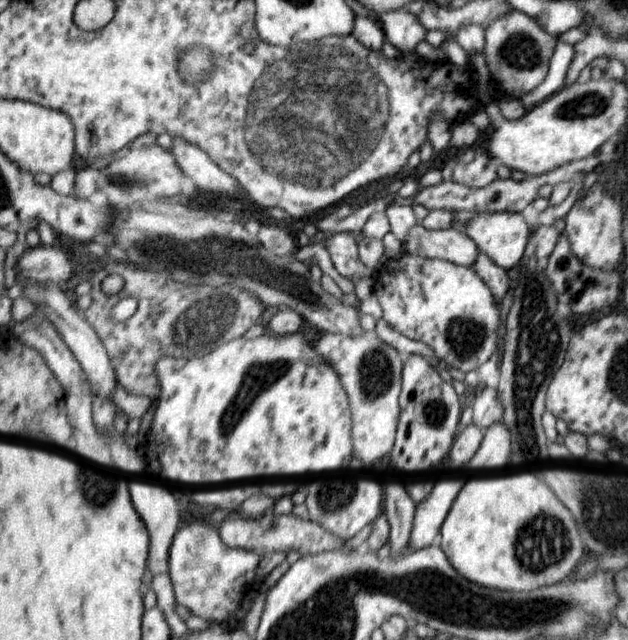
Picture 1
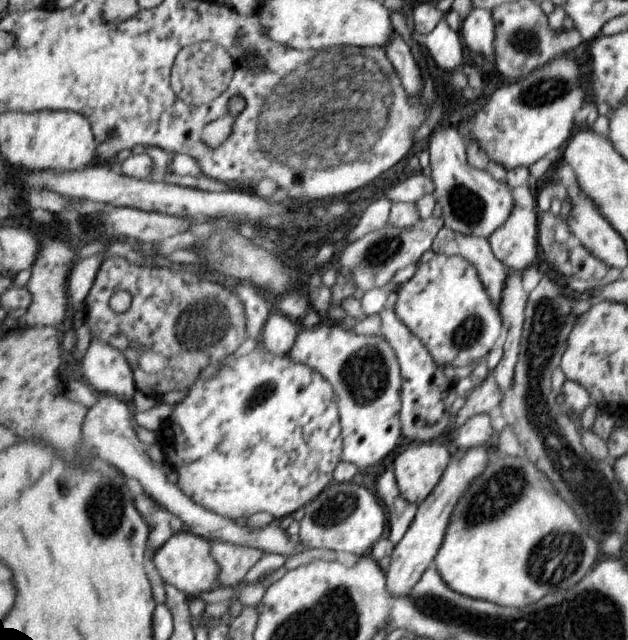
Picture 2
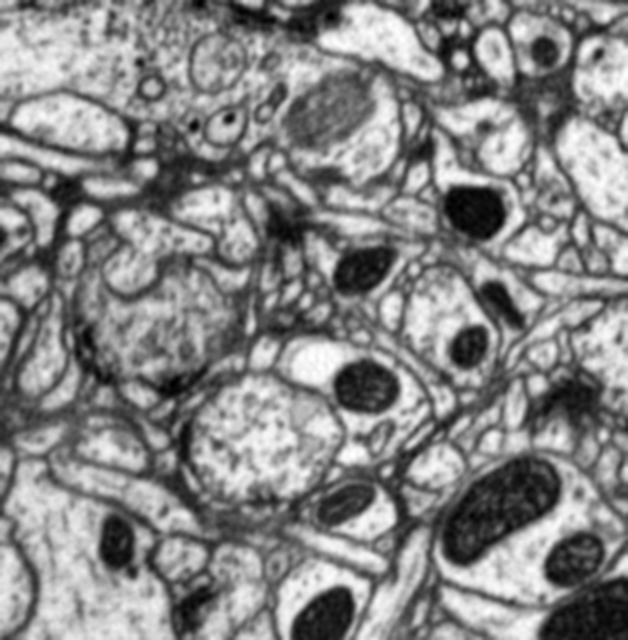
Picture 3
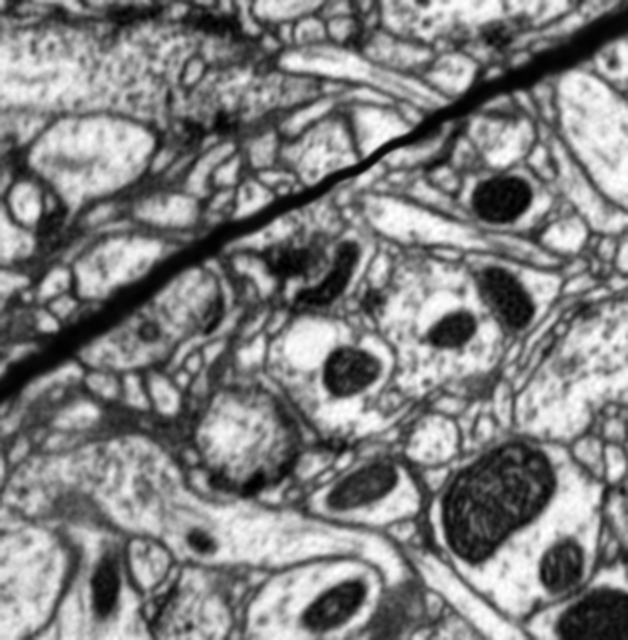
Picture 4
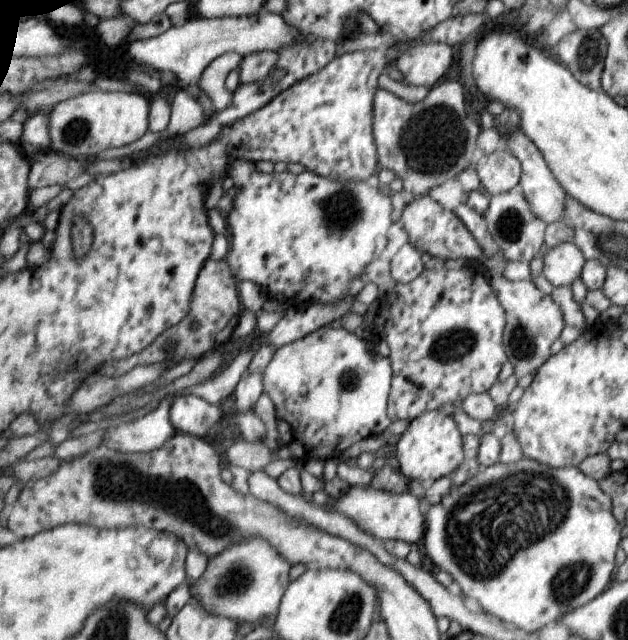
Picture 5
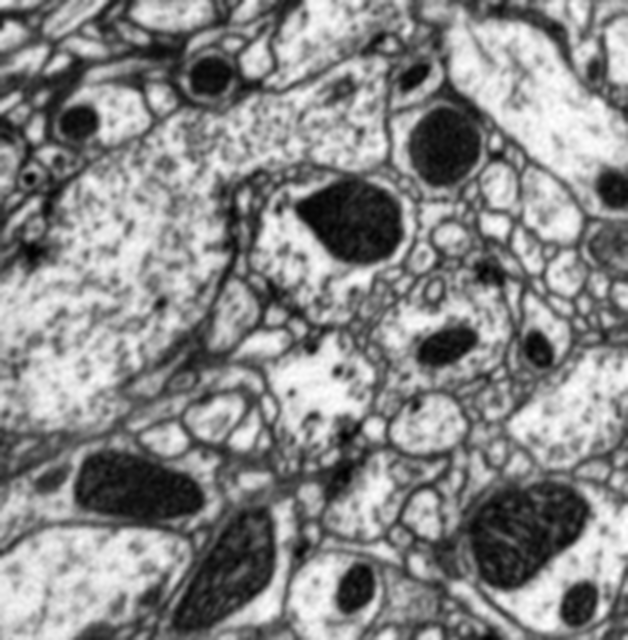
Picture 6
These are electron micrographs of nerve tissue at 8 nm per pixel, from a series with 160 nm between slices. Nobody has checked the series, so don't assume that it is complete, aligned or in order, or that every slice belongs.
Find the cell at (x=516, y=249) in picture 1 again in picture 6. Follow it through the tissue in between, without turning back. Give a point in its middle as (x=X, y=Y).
(x=567, y=275)

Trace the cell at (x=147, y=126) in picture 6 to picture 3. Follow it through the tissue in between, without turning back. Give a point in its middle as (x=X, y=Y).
(x=65, y=121)

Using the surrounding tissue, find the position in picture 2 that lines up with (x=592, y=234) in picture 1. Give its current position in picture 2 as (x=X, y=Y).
(x=588, y=217)

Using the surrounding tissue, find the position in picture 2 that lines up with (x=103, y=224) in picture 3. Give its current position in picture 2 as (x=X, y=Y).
(x=98, y=240)

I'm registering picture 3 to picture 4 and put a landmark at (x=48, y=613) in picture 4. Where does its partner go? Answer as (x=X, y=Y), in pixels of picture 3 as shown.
(x=47, y=618)

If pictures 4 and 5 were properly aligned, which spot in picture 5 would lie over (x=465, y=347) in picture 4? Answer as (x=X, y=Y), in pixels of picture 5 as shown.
(x=470, y=364)

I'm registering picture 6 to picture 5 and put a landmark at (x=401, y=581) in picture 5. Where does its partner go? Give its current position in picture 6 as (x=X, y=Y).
(x=399, y=576)

